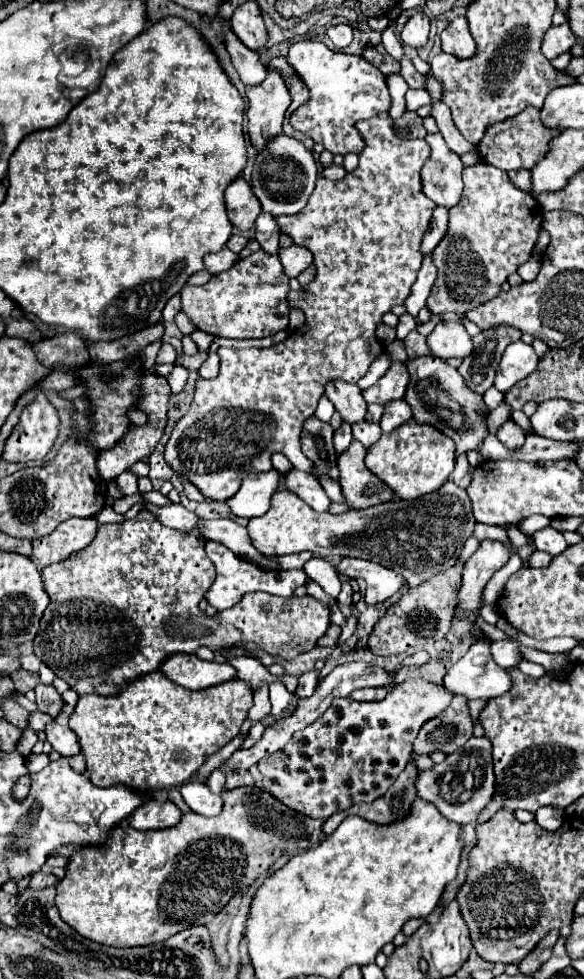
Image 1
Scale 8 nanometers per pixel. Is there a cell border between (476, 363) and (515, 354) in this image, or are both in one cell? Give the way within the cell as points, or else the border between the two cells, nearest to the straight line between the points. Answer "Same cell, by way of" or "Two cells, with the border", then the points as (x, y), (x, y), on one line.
Two cells, with the border (493, 386), (497, 366), (500, 365), (506, 347), (520, 340)

